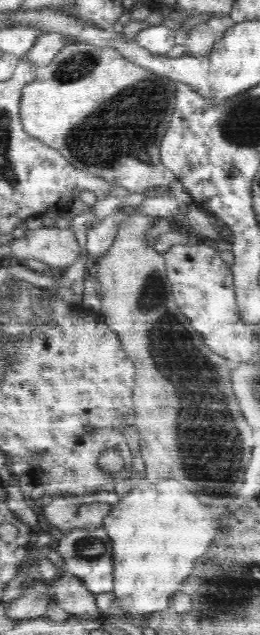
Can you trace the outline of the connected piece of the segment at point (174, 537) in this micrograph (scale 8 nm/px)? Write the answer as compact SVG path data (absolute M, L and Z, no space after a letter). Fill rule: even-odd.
M160 481L160 483L137 483L119 503L111 508L104 517L103 526L112 542L114 605L120 607L125 615L149 617L156 611L162 611L170 604L170 597L180 589L186 575L190 575L194 561L206 553L208 543L218 531L214 513L202 505L194 493L184 489L178 481Z

